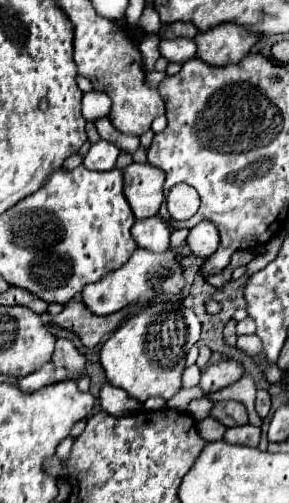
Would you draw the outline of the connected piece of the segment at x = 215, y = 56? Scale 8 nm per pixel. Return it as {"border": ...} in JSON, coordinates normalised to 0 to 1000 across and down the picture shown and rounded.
{"border":[[[779,44],[675,72],[682,115],[709,119],[723,131],[820,127],[862,107],[889,80],[896,72],[862,64],[848,52]]]}

